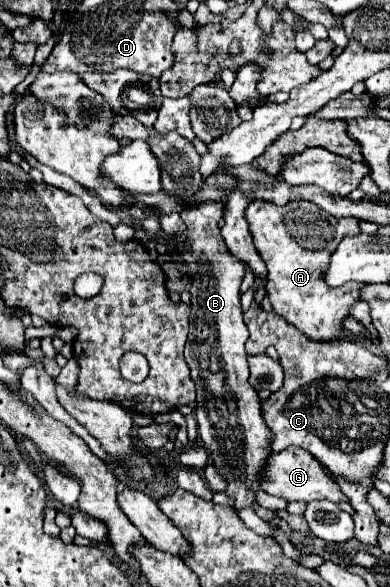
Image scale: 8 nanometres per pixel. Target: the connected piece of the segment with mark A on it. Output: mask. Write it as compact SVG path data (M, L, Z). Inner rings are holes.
M295 200L285 206L277 206L273 202L251 202L245 218L249 222L255 248L267 264L265 290L273 310L281 314L291 326L301 330L309 340L347 340L349 336L343 322L351 316L353 304L361 300L361 290L365 286L359 282L347 282L341 288L331 288L325 278L321 278L321 270L329 266L329 258L333 256L333 250L337 250L341 238L361 232L361 220L333 218L319 206L313 206L313 202L305 200Z

